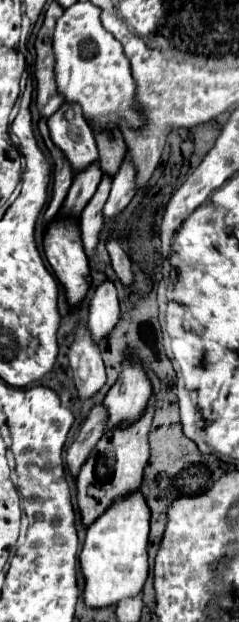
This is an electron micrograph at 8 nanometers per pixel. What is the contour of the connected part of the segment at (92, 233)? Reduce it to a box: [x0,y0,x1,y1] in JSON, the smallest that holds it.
[80,179,110,259]

